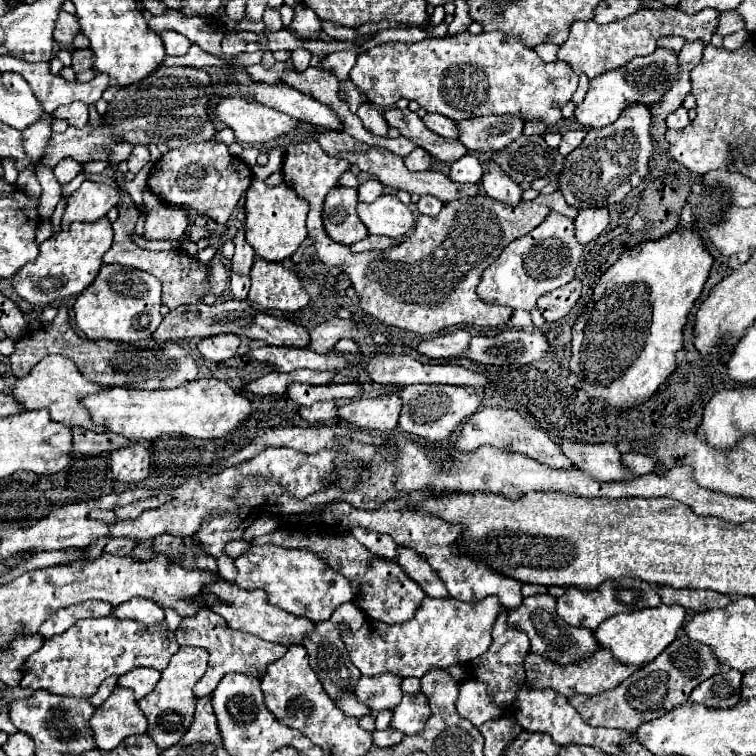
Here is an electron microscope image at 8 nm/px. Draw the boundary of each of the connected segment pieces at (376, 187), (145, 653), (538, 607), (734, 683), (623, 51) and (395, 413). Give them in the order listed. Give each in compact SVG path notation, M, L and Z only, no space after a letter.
M364 180L358 186L358 198L360 202L374 202L378 196L382 196L384 186L378 180Z
M114 616L86 618L78 620L66 632L44 640L42 648L28 656L20 686L90 698L108 676L122 676L138 666L162 672L178 648L176 636L168 630L166 620L148 627L132 620L118 620Z
M548 594L528 596L528 598L524 598L524 602L518 608L508 610L508 626L524 630L530 638L532 652L542 658L552 660L558 666L568 666L568 664L574 664L576 660L586 660L598 648L592 630L572 628L572 626L564 624L564 620L560 620L560 616L556 616L556 598L552 598Z
M724 670L704 680L690 694L690 702L704 704L708 708L734 708L740 700L740 680L742 674L738 670Z
M668 6L662 10L644 8L624 20L616 20L610 24L598 24L594 20L588 22L576 20L570 26L568 40L560 46L558 60L570 64L576 74L586 74L588 78L594 78L600 76L602 72L618 68L620 64L626 64L634 56L652 54L652 50L656 50L656 40L662 36L670 36L670 34L684 36L688 42L700 38L704 40L704 44L708 44L716 30L718 16L720 12L712 12L712 10L700 10L694 16L688 16L674 6Z
M384 394L378 398L352 398L340 410L338 418L364 428L364 430L382 430L390 432L398 424L400 416L400 398L396 394Z

